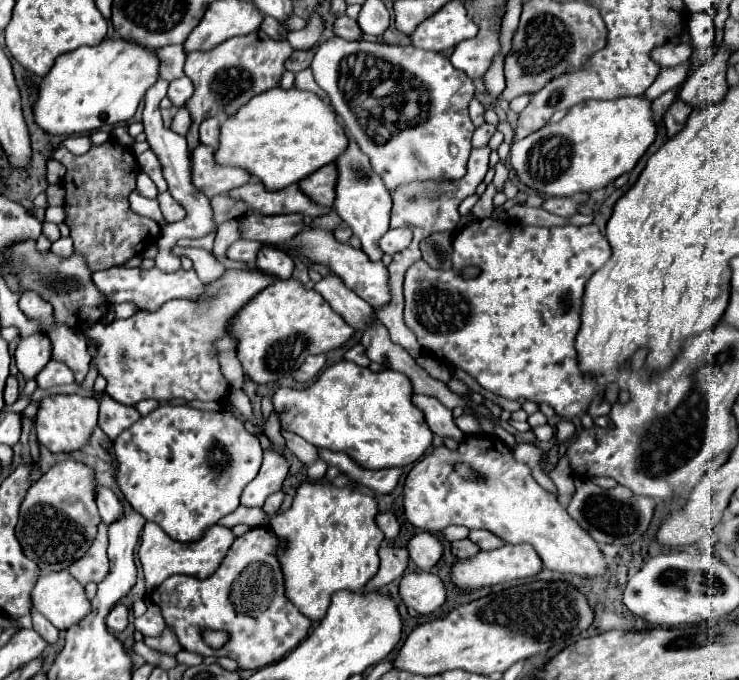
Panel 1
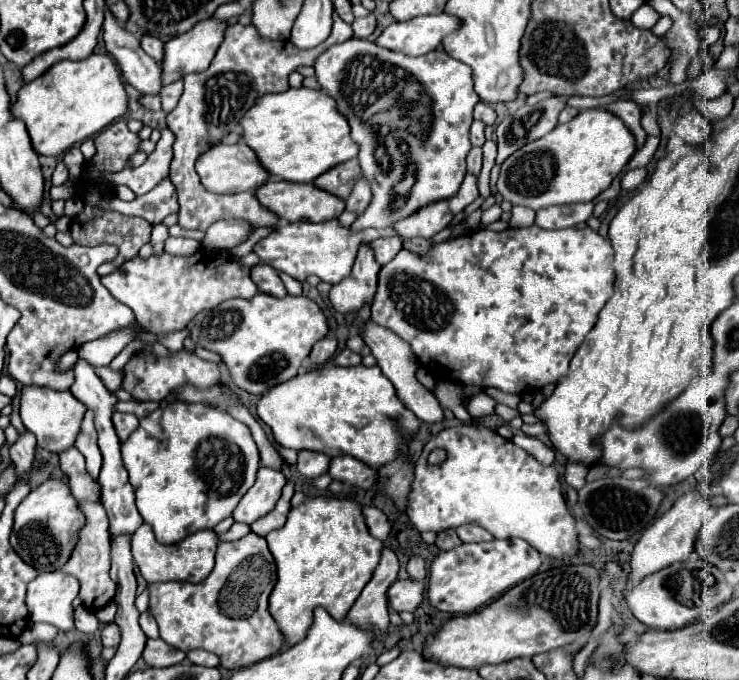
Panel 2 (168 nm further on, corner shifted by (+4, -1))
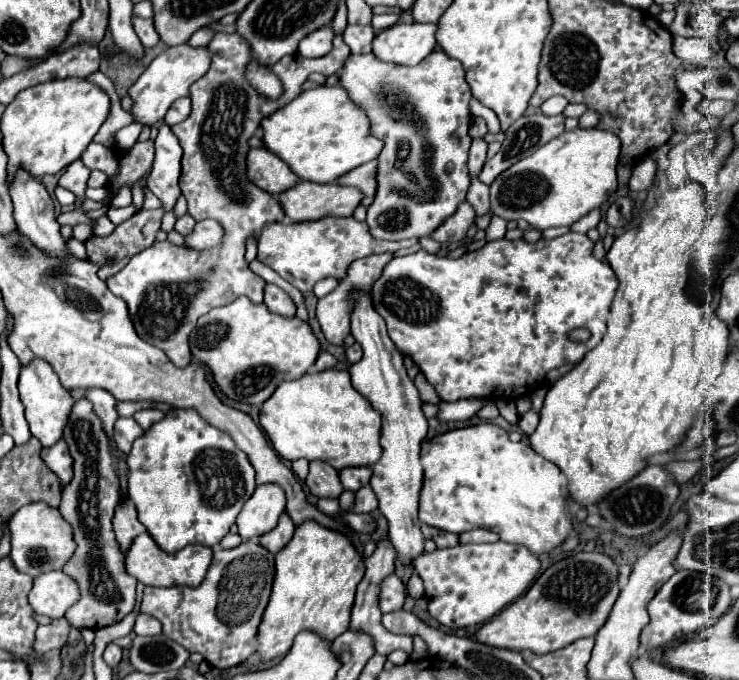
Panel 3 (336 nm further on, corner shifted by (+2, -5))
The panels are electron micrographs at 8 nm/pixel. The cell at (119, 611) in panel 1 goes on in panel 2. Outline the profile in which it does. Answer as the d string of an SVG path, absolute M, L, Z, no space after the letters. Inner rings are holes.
M109 622L103 626L101 630L101 638L103 638L103 646L117 646L121 640L121 630L115 622Z

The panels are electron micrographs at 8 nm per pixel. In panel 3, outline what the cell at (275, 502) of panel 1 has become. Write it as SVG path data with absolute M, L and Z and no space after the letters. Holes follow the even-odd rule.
M283 514L283 516L279 518L279 524L277 524L271 532L263 534L263 536L259 538L259 542L261 542L261 546L265 546L271 554L277 554L277 552L283 550L283 546L287 546L287 542L293 538L293 532L295 532L295 526L291 524L291 518L289 518L287 514Z

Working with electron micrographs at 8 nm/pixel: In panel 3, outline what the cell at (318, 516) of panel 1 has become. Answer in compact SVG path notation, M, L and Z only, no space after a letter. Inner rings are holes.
M313 520L301 524L291 542L277 554L273 592L259 624L257 654L269 662L283 658L299 632L311 630L323 640L333 642L349 628L355 588L365 574L365 564L351 540Z

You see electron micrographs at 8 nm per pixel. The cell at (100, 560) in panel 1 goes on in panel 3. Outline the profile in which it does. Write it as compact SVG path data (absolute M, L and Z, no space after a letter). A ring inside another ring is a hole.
M87 398L75 402L63 430L63 440L73 456L73 478L63 486L59 512L73 526L73 540L77 544L77 550L63 566L63 572L71 576L81 590L79 602L67 610L65 618L77 630L97 630L121 622L135 606L137 580L125 572L123 552L119 550L111 526L113 510L119 502L119 478L115 474L117 456L113 454L111 440Z

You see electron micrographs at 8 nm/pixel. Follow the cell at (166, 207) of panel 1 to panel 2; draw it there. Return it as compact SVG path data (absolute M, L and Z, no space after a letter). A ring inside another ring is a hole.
M163 180L161 184L157 184L151 192L139 196L137 200L133 202L123 202L123 200L117 200L113 198L111 202L97 202L99 198L93 194L91 202L97 204L97 206L103 206L105 210L117 210L121 214L127 214L127 216L141 216L145 218L149 224L159 224L165 216L169 214L175 214L179 210L179 204L177 204L177 194L175 194L175 186L171 184L171 180Z

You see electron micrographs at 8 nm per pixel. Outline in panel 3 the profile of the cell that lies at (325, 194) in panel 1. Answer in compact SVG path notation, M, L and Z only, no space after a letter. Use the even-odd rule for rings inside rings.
M371 160L355 170L351 170L349 174L341 176L337 180L337 184L343 184L343 186L355 186L359 188L361 192L365 192L367 196L375 196L375 170L377 170L377 160Z

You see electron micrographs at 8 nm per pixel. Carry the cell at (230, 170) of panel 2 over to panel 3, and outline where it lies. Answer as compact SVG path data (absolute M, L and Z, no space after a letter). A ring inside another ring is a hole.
M251 148L247 154L247 176L259 188L269 194L281 194L293 188L301 178L297 178L291 168L267 148Z

